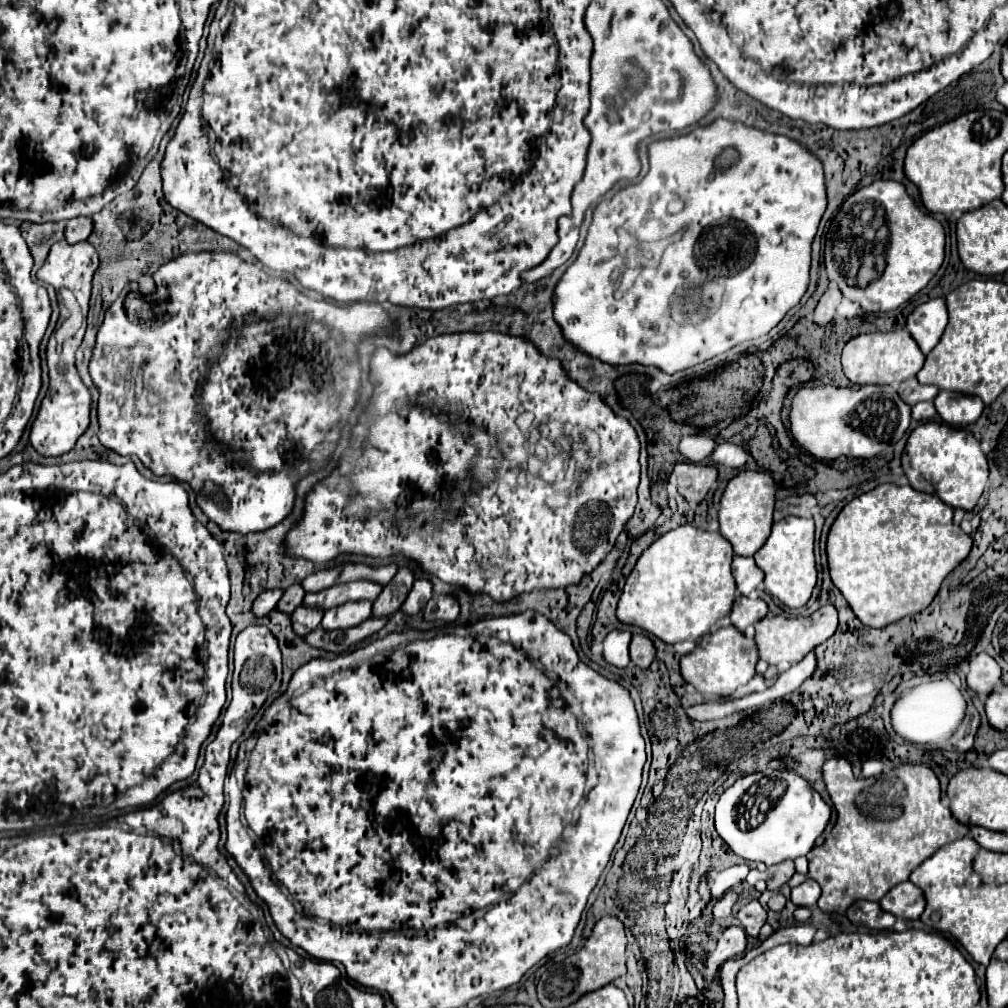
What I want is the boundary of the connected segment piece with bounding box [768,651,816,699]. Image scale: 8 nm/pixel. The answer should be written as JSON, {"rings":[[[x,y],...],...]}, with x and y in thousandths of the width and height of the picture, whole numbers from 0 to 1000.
{"rings":[[[804,646],[796,656],[792,656],[772,672],[772,676],[762,684],[762,693],[776,693],[778,689],[786,688],[808,668],[808,664],[810,664],[810,648]]]}

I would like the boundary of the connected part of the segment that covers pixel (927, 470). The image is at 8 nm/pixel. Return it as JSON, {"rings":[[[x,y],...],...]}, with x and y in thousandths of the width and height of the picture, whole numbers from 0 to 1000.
{"rings":[[[937,420],[911,422],[895,449],[895,465],[903,481],[917,489],[929,489],[938,501],[962,507],[968,503],[980,475],[980,457],[968,434],[956,426],[946,426]]]}

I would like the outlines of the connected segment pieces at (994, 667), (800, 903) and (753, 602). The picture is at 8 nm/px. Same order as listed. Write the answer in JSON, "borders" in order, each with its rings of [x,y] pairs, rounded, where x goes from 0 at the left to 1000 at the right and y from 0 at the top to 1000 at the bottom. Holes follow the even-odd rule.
{"borders":[[[[972,648],[962,656],[958,678],[966,688],[980,691],[990,680],[990,676],[992,676],[992,660],[980,648]]],[[[800,872],[796,878],[786,882],[786,896],[790,900],[806,900],[814,889],[814,880],[808,872]]],[[[732,592],[728,596],[726,606],[724,606],[724,616],[726,616],[728,622],[732,622],[734,626],[738,626],[742,620],[746,620],[750,614],[758,612],[760,608],[762,608],[762,602],[760,602],[758,596],[754,596],[754,594],[742,594],[742,592]],[[748,608],[752,608],[752,610],[748,610]]]]}

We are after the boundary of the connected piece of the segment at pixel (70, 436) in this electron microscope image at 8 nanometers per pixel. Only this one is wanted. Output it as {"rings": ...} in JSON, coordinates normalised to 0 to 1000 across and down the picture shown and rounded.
{"rings":[[[58,352],[58,354],[63,356],[65,368],[54,372],[52,386],[56,390],[44,394],[38,414],[34,416],[32,426],[30,426],[30,439],[44,453],[58,453],[58,451],[67,449],[73,443],[73,439],[77,438],[77,434],[87,426],[87,420],[89,420],[91,392],[85,386],[85,382],[81,380],[81,376],[73,364],[73,352]]]}

